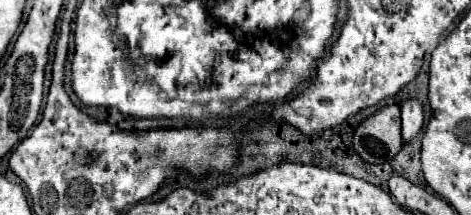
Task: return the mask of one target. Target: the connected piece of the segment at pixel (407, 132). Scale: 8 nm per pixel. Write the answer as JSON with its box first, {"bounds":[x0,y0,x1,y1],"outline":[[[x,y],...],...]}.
{"bounds":[400,98,424,142],"outline":[[[418,98],[404,100],[400,104],[400,108],[402,108],[402,138],[404,138],[404,142],[408,142],[422,128],[422,124],[424,124],[424,110],[422,110],[422,102]]]}

